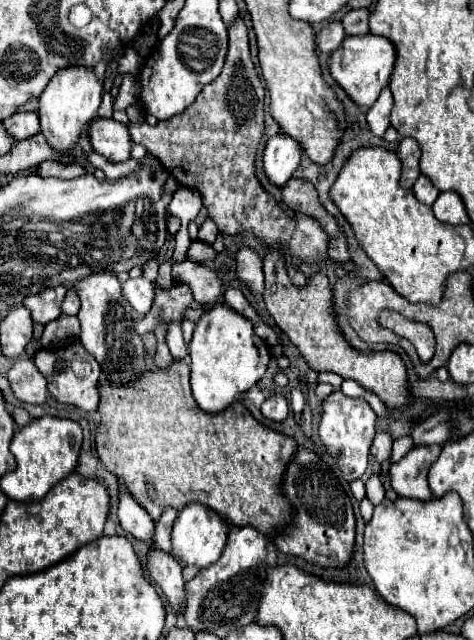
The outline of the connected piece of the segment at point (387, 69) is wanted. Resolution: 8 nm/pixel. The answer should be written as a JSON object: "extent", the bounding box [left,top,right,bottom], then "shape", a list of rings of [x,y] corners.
{"extent":[330,34,396,108],"shape":[[[364,34],[364,36],[346,36],[342,46],[338,50],[332,52],[330,56],[330,72],[334,76],[334,80],[348,92],[348,96],[360,106],[360,108],[370,108],[382,88],[386,88],[390,84],[390,76],[394,72],[394,64],[396,64],[396,48],[394,44],[384,38],[384,36],[376,36],[376,34]]]}

